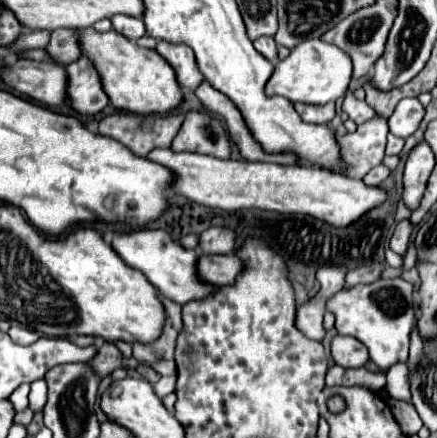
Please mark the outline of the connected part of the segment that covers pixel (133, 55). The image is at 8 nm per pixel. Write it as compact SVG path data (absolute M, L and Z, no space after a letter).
M81 28L77 30L77 40L81 44L81 52L95 66L111 106L117 110L137 114L165 114L181 102L181 88L177 86L173 68L155 50L141 48L115 30L97 32L95 28Z

